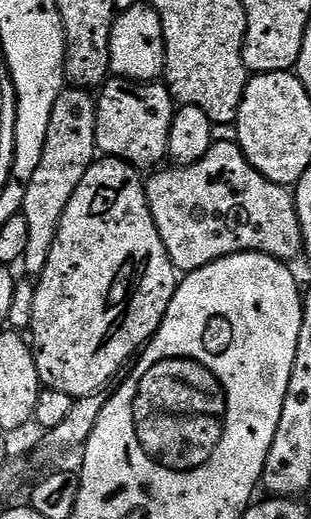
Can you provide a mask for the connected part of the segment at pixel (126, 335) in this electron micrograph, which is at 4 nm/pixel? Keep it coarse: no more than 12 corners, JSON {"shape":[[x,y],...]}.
{"shape":[[140,170],[85,171],[38,274],[40,386],[98,394],[181,277]]}

